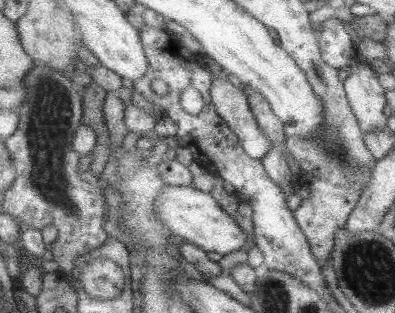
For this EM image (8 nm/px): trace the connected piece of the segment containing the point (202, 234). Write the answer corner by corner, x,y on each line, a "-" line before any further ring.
168,185
156,201
156,214
169,227
171,232
183,238
187,243
197,245
207,252
218,252
221,255
237,252
247,246
249,235
220,205
211,193
203,192
195,186

